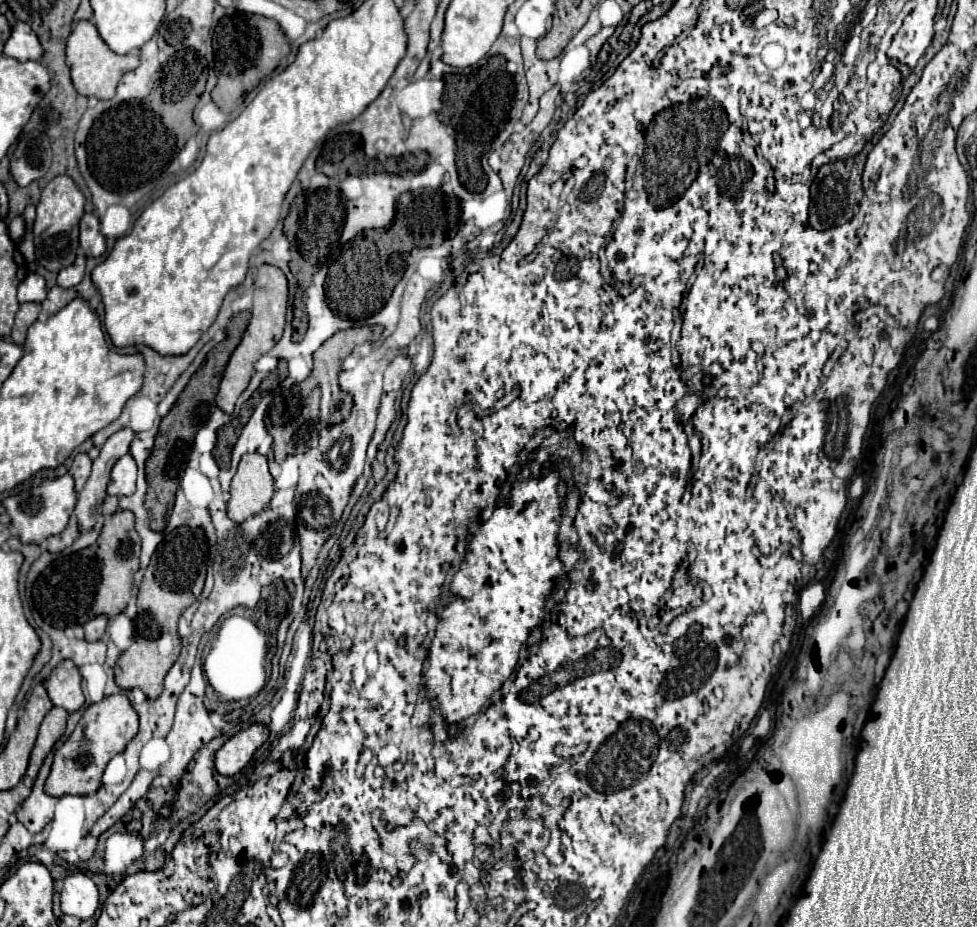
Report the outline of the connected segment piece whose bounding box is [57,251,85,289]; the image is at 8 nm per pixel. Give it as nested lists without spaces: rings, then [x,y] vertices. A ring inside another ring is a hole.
[[[79,251],[79,253],[77,253],[75,263],[59,271],[57,285],[59,285],[59,287],[63,287],[63,289],[75,287],[75,285],[83,279],[83,273],[85,273],[85,253],[83,253],[83,251]]]

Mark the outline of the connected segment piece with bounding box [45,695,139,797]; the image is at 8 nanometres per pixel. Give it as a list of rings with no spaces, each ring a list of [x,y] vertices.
[[[125,695],[105,697],[101,703],[95,703],[85,709],[79,729],[69,737],[61,749],[57,749],[51,765],[51,773],[45,783],[45,791],[53,797],[61,795],[91,795],[99,789],[103,771],[111,757],[125,751],[127,743],[139,731],[139,715]]]

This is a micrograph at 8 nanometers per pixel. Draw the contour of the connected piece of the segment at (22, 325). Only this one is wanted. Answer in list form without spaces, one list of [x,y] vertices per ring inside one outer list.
[[[23,303],[21,305],[21,309],[15,315],[15,325],[13,325],[13,333],[11,333],[11,339],[17,345],[25,343],[27,329],[29,329],[29,325],[33,325],[37,321],[39,313],[41,313],[41,305],[39,303]]]

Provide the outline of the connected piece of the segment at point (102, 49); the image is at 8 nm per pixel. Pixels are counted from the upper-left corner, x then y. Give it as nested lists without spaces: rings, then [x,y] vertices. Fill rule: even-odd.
[[[79,21],[75,25],[75,31],[67,39],[67,65],[71,67],[71,79],[79,95],[85,97],[97,97],[97,99],[111,99],[115,95],[119,79],[139,67],[139,57],[129,55],[117,55],[113,53],[107,43],[101,39],[97,27],[91,21]]]

